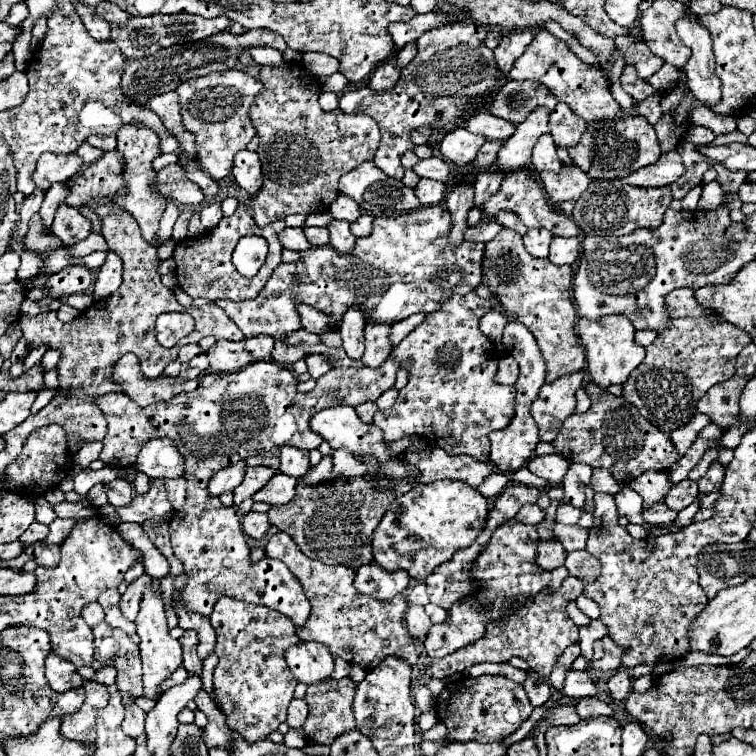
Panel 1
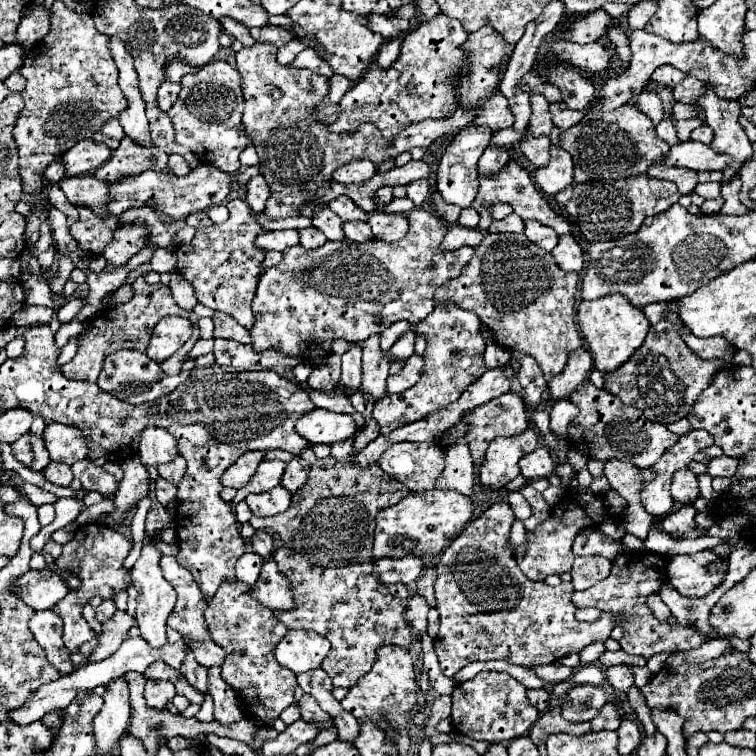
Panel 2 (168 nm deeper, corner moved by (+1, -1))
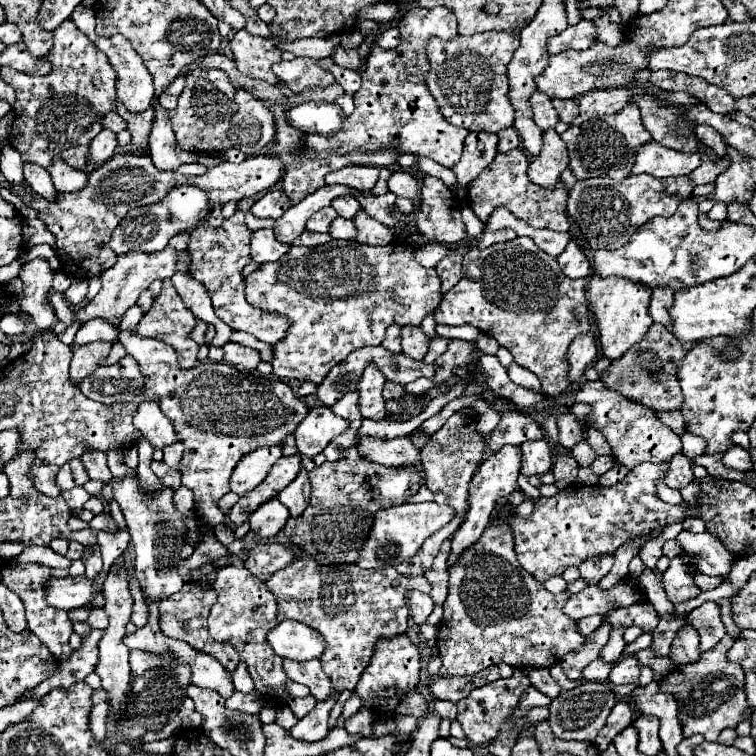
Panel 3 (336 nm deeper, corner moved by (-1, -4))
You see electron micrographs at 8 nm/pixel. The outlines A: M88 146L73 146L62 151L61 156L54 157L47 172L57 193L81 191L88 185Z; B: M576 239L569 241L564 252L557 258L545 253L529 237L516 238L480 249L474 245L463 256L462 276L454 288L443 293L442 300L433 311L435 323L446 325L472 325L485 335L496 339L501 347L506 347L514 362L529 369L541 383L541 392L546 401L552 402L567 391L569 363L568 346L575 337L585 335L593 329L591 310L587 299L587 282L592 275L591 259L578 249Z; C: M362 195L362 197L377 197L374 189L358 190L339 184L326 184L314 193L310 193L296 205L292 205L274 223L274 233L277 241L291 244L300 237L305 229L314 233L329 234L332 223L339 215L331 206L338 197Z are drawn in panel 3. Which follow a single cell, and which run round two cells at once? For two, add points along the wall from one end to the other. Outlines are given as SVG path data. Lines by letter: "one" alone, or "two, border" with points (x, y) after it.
A: two, border (61, 156), (60, 158), (65, 164), (87, 170)
B: two, border (557, 258), (557, 263), (565, 274), (571, 278), (585, 277), (587, 279)
C: two, border (330, 206), (323, 206), (315, 212), (305, 222), (306, 228)

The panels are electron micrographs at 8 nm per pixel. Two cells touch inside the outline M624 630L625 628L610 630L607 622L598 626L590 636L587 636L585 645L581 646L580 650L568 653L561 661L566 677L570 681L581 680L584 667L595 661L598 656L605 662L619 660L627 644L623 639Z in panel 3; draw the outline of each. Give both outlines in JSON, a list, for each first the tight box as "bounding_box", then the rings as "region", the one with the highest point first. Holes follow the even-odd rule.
[{"bounding_box":[561,622,610,681],"region":[[[603,622],[603,625],[598,626],[590,636],[587,636],[585,645],[581,646],[580,650],[565,655],[561,665],[570,681],[578,681],[583,678],[582,671],[584,667],[600,656],[601,649],[608,642],[610,632],[607,622]]]},{"bounding_box":[600,628,626,662],"region":[[[625,628],[611,630],[606,646],[601,649],[600,656],[605,662],[617,661],[622,654],[623,648],[626,647],[626,642],[623,639]]]}]

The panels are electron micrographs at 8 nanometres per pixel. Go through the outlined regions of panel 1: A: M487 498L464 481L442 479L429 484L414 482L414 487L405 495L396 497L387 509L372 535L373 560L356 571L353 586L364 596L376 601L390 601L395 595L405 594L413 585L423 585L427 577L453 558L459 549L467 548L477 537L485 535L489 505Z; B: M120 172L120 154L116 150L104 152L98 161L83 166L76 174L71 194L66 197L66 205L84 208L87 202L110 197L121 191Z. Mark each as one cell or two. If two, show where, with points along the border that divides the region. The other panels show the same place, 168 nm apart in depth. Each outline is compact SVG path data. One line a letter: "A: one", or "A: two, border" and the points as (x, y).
A: two, border (374, 561), (388, 572), (399, 569), (403, 570), (411, 583)
B: one

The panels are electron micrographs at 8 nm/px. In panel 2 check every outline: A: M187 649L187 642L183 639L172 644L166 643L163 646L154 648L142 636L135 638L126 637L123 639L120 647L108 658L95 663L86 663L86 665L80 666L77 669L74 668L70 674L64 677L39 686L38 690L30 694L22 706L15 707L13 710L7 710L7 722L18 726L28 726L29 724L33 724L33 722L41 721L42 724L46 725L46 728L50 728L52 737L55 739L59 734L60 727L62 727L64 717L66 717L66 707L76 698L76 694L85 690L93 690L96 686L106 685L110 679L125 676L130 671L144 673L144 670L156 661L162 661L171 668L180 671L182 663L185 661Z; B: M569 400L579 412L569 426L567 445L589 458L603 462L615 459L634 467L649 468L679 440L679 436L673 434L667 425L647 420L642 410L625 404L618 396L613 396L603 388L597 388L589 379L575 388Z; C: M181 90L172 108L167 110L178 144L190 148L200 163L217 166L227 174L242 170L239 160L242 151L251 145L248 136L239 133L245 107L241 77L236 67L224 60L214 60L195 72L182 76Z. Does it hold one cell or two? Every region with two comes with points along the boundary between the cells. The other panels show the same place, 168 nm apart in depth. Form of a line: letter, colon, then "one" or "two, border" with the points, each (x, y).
A: two, border (65, 709), (48, 710), (40, 720)
B: one
C: one

